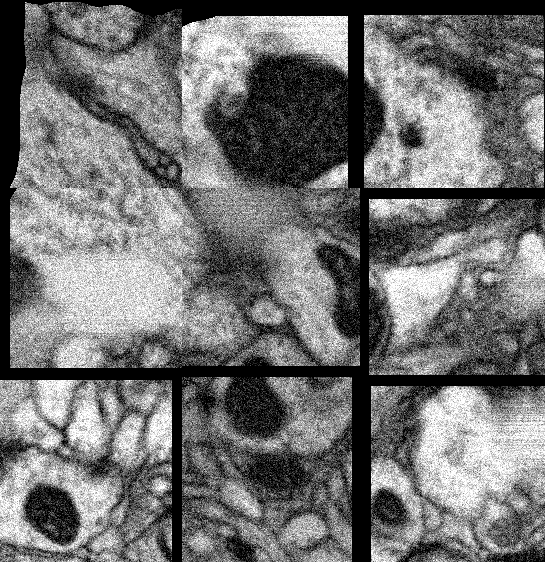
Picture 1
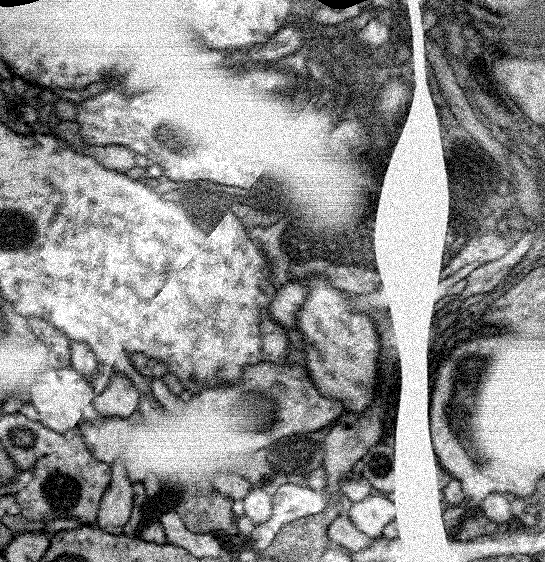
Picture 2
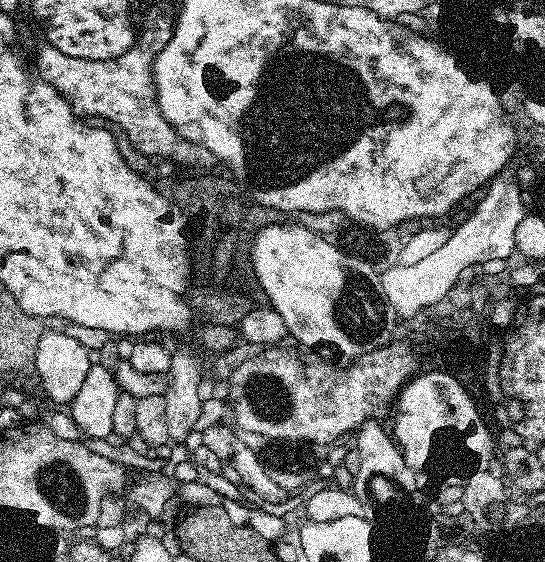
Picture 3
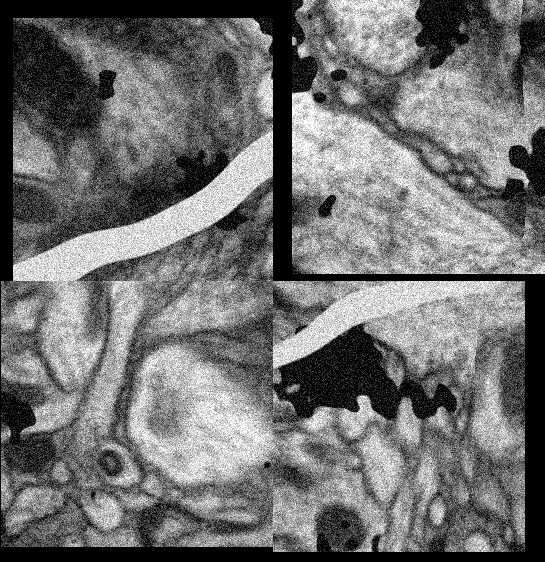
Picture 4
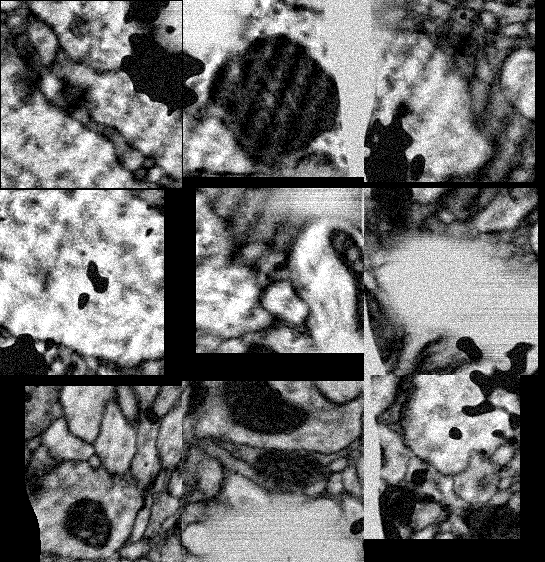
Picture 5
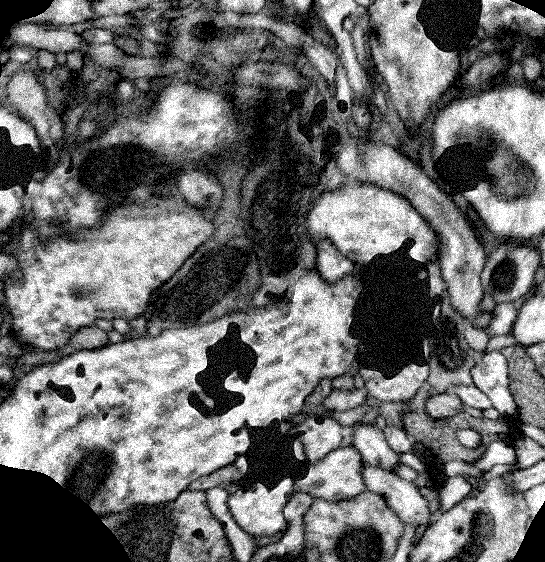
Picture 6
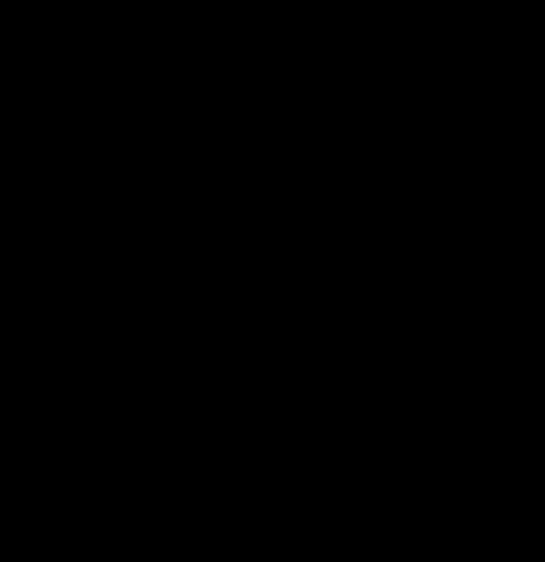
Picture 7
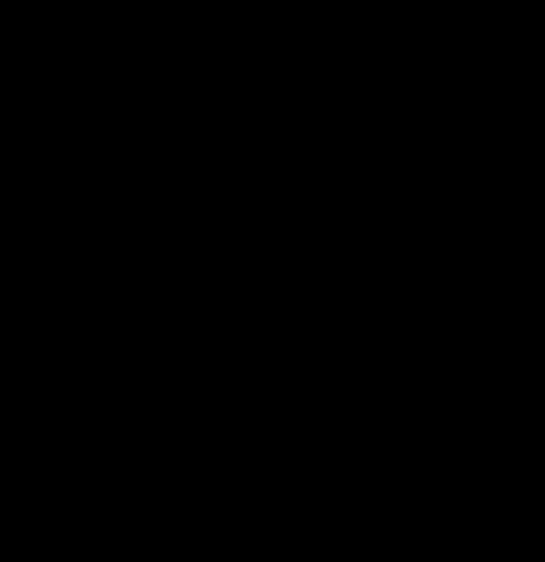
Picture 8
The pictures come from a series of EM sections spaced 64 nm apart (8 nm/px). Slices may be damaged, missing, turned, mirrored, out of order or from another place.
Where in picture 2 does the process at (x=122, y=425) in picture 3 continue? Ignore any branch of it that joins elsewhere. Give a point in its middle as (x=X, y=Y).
(x=83, y=360)

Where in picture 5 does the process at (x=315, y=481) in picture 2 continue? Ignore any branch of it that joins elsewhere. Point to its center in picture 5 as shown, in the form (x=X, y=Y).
(x=335, y=483)

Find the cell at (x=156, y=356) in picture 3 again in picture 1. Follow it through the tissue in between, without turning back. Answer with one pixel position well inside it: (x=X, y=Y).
(x=155, y=357)

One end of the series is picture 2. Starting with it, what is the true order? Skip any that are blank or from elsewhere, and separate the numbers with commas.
2, 6, 4, 5, 1, 3

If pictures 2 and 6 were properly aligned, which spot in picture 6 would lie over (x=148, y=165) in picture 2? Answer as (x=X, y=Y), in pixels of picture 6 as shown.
(x=110, y=323)

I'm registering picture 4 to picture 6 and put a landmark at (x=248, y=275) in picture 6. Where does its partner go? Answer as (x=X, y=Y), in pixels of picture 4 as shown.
(x=30, y=228)

